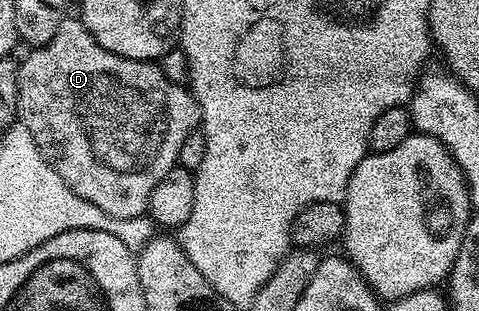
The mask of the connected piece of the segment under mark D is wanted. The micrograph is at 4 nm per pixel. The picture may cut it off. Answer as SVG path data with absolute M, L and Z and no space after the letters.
M65 18L62 26L58 26L58 34L54 34L50 42L33 47L29 52L32 53L25 60L19 61L16 115L19 124L30 130L42 158L56 171L58 178L62 178L62 182L66 182L66 186L70 186L70 190L78 194L78 198L92 202L111 218L132 219L145 215L148 211L150 190L154 190L154 186L158 186L158 182L162 182L162 178L166 178L166 174L170 174L170 170L177 167L178 150L182 150L182 142L186 142L187 136L201 127L200 107L192 97L191 91L185 85L170 82L170 78L162 74L159 63L122 58L118 54L106 51L105 48L100 48L94 34L86 30L84 21L79 18Z

